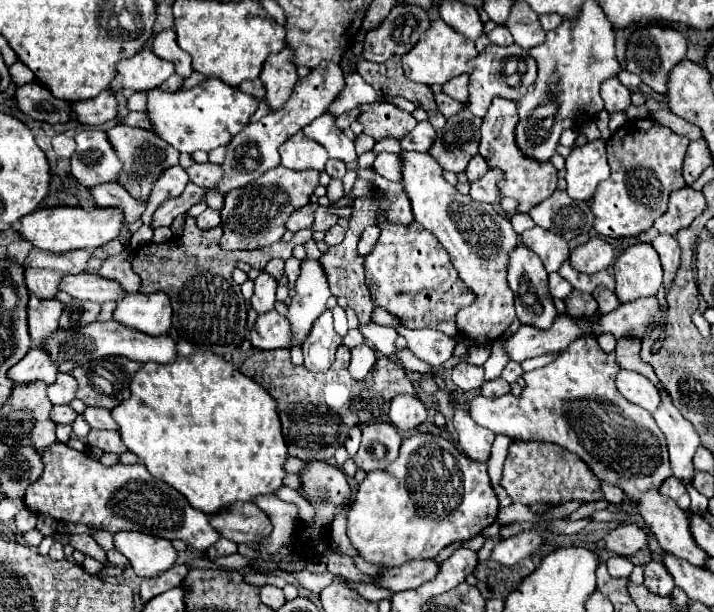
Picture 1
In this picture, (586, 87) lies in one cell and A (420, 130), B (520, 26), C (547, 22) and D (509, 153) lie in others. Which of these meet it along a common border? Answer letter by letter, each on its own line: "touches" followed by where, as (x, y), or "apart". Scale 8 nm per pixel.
A: apart
B: touches (538, 44)
C: touches (557, 28)
D: touches (515, 141)

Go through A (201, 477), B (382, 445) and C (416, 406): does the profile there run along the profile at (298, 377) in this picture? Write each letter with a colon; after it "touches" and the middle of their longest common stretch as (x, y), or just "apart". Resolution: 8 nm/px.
A: touches (275, 400)
B: touches (368, 422)
C: touches (395, 396)

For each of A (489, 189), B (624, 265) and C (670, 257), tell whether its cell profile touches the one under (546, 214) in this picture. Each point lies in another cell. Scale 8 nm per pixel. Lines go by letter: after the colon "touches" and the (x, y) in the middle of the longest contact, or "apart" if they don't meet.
A: apart
B: apart
C: apart

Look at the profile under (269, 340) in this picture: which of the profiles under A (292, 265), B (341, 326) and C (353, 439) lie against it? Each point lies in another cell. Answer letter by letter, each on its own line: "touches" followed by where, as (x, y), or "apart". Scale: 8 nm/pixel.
A: apart
B: apart
C: apart

